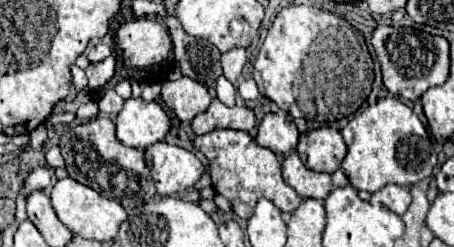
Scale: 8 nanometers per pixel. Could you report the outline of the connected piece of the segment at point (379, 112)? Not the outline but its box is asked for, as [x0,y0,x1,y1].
[340,96,434,192]

